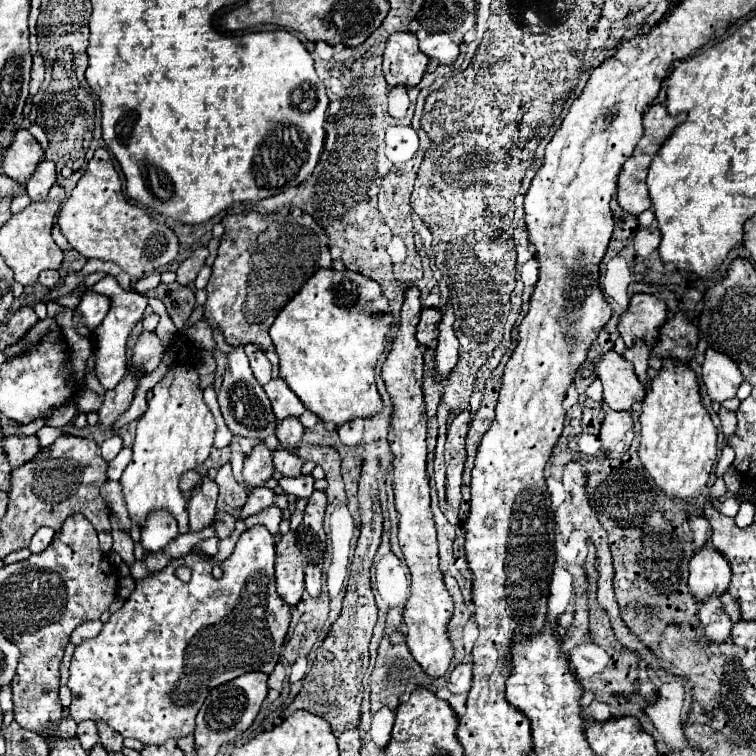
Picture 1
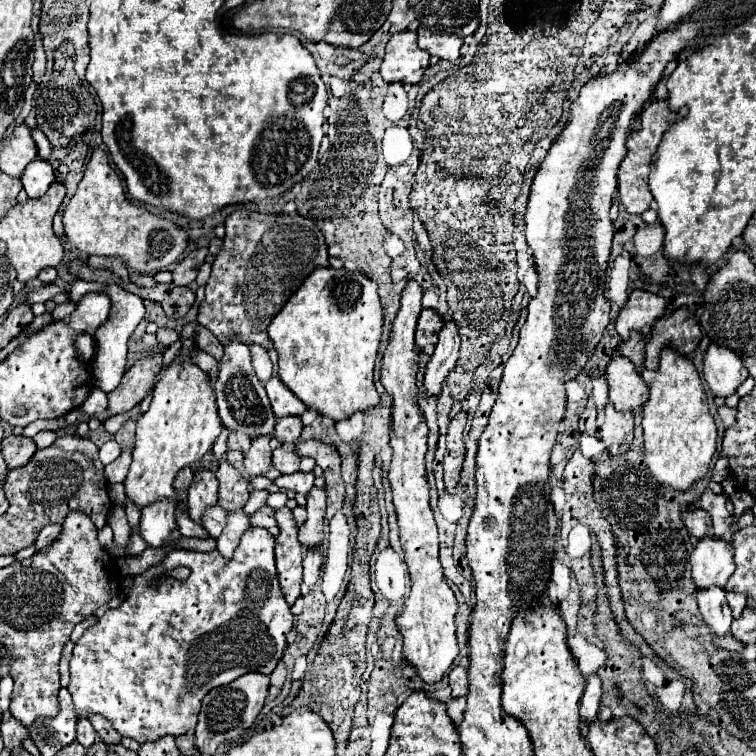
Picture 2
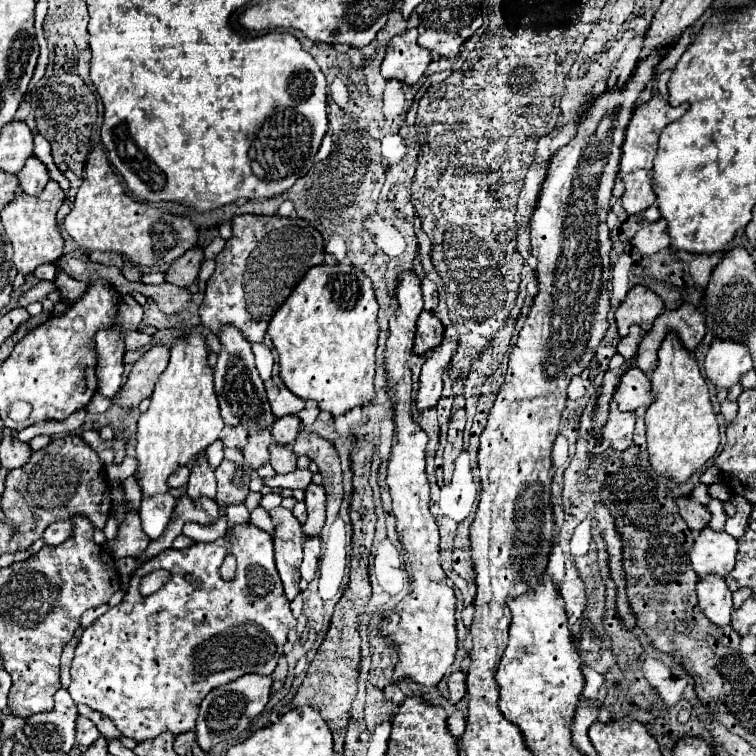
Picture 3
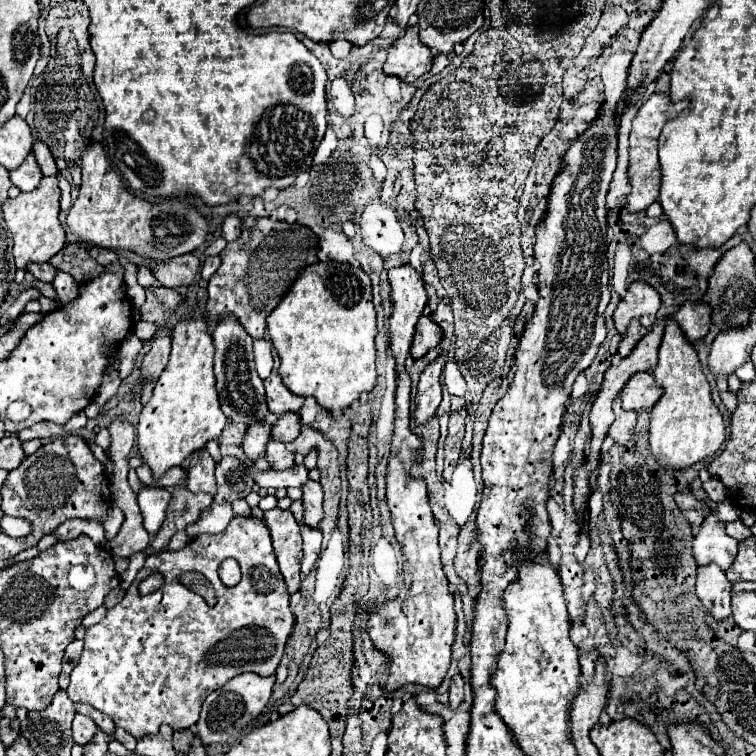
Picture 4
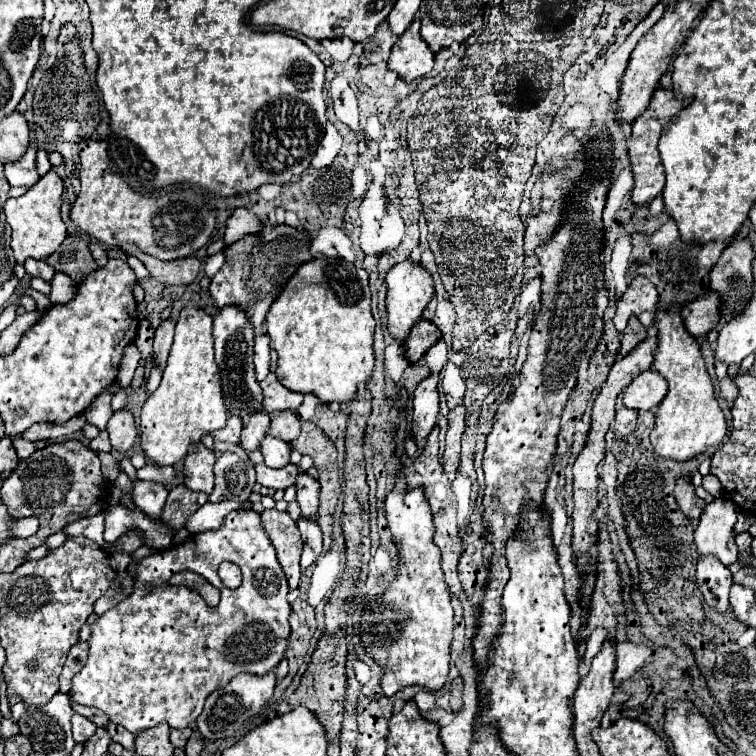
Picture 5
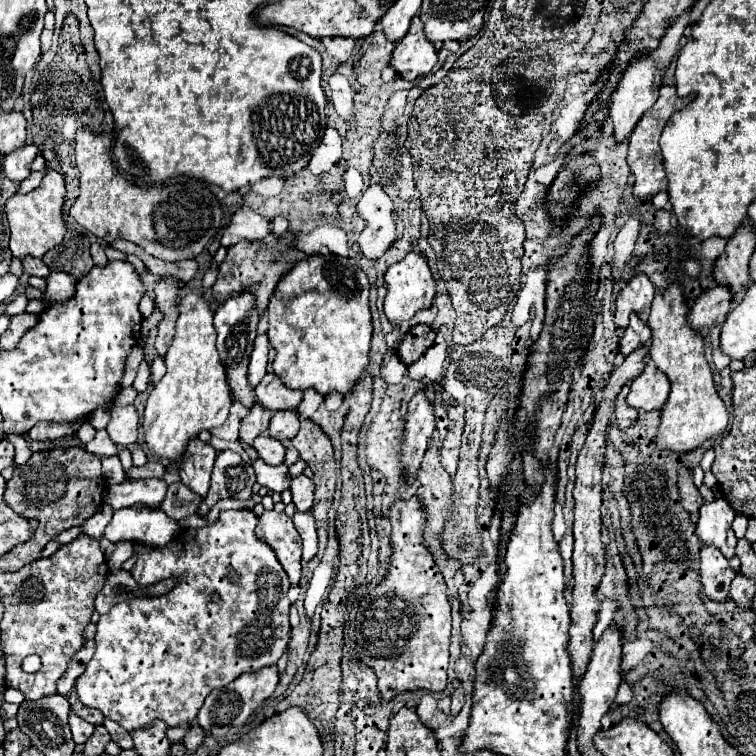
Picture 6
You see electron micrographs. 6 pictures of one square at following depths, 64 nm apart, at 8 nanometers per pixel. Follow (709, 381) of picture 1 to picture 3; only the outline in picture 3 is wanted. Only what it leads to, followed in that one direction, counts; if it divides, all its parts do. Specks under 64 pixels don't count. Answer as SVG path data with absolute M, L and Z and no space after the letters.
M714 340L704 362L706 376L716 388L730 388L752 368L748 346L736 340Z

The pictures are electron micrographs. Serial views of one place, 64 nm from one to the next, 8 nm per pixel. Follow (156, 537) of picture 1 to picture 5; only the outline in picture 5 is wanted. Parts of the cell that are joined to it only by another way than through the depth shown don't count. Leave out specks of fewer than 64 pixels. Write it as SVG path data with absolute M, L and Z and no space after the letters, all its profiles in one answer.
M134 482L130 490L132 502L150 518L160 518L164 502L166 502L168 490L164 484L152 484L152 482Z

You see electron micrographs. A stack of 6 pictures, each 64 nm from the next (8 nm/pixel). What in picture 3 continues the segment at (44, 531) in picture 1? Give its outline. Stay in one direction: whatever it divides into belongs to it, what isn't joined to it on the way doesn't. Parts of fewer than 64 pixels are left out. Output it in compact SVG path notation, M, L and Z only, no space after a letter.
M64 520L64 522L56 522L52 526L46 528L44 532L44 540L46 544L50 546L56 546L56 544L62 544L66 538L70 538L74 534L74 526L70 520Z

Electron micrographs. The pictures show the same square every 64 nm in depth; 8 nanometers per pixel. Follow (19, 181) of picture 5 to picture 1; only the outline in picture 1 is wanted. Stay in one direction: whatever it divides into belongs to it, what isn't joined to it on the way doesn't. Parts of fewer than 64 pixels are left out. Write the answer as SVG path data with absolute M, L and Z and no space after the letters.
M42 160L34 174L30 176L30 180L26 182L26 192L32 198L32 202L40 202L44 200L44 196L48 196L48 190L52 188L52 184L56 182L56 170L54 170L54 162L50 160Z

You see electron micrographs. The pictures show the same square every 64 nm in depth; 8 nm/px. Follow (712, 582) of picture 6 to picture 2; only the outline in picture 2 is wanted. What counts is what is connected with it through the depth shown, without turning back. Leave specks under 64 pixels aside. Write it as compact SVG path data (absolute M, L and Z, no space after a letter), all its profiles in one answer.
M704 588L704 592L698 592L696 596L698 596L702 618L712 628L712 632L718 636L724 636L726 632L730 632L732 612L726 600L726 590L724 588Z

